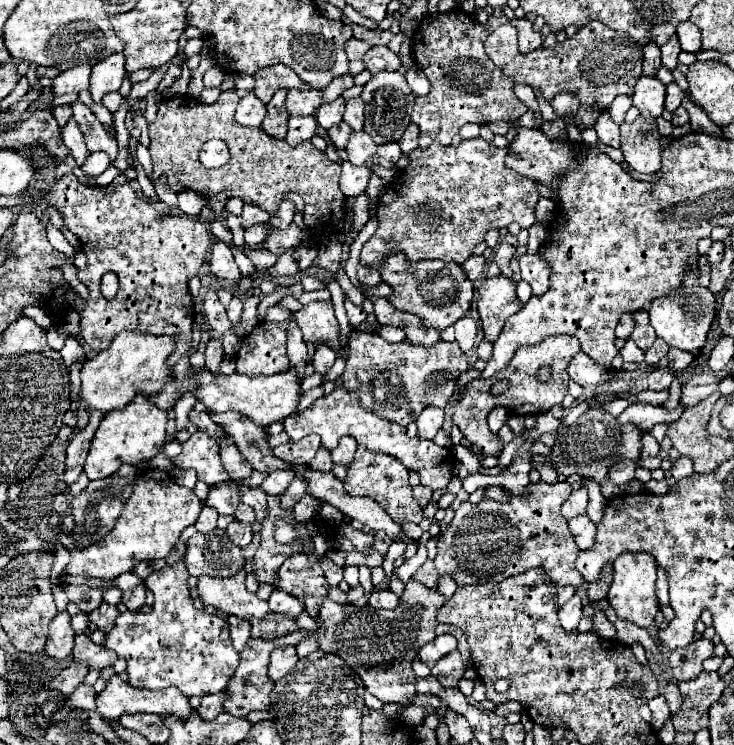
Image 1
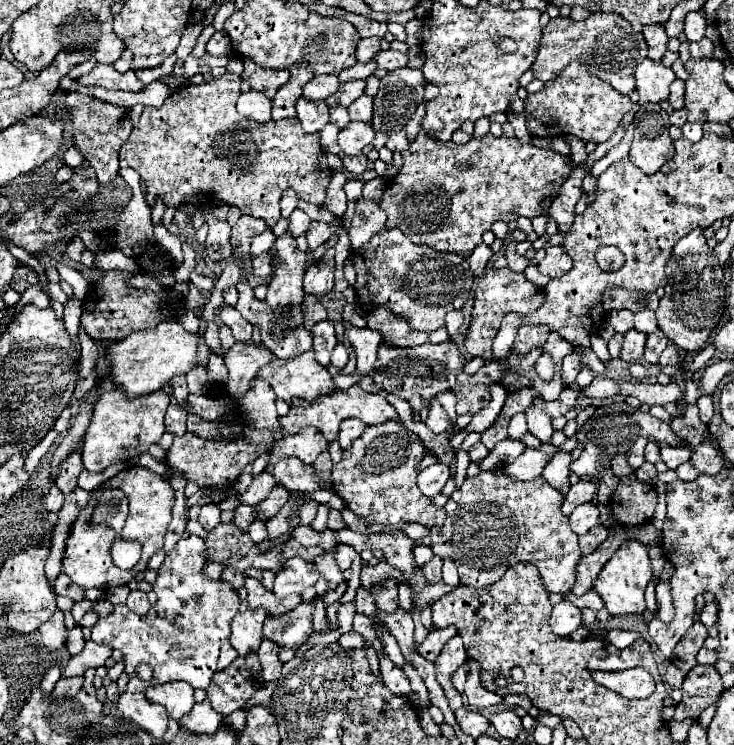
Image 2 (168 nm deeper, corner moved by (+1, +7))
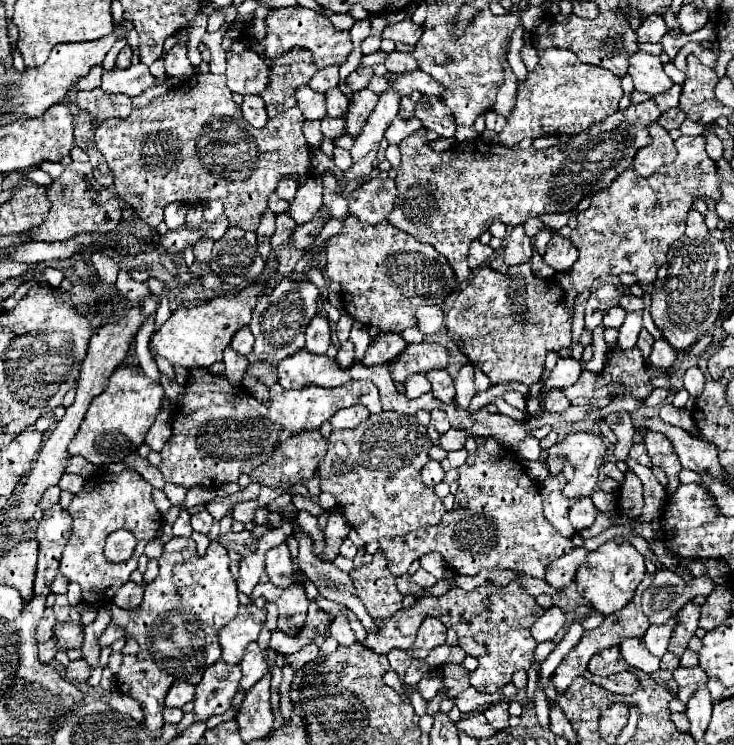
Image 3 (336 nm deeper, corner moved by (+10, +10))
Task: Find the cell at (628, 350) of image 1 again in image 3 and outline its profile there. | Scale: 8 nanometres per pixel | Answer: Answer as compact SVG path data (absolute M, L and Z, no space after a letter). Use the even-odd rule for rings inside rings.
M634 312L634 314L626 314L624 324L618 330L618 342L616 346L620 350L632 350L636 346L636 338L642 330L642 312Z

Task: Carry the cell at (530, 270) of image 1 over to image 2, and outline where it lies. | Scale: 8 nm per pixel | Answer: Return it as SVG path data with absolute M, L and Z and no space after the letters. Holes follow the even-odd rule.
M551 243L545 245L545 257L539 261L539 271L543 275L549 275L551 279L567 273L573 267L571 257L567 257L567 253L563 253L561 247L555 247Z

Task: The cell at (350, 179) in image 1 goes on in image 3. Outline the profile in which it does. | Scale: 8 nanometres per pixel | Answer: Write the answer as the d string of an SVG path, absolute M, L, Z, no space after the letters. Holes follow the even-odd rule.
M336 148L332 158L334 158L336 166L338 166L342 172L346 172L346 170L352 166L352 156L350 156L350 152L348 152L348 150L344 150L344 148Z

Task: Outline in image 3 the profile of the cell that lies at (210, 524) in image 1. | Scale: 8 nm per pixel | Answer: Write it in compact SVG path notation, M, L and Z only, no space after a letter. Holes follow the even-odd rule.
M202 510L202 512L194 512L192 518L190 518L190 522L192 522L192 528L194 528L196 532L208 534L208 532L210 532L210 526L212 526L212 522L214 522L214 518L210 516L210 512Z

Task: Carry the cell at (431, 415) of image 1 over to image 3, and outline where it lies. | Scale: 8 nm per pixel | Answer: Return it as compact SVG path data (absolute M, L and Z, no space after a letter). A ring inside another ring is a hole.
M432 410L430 416L432 416L432 418L430 418L430 426L434 426L440 434L444 434L444 432L450 430L450 422L448 422L446 412L442 412L442 410Z

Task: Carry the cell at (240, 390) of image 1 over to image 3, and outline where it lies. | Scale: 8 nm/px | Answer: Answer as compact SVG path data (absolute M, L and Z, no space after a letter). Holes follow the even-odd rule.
M298 350L296 354L280 360L278 364L266 362L278 374L278 384L282 388L302 390L306 386L322 386L322 388L336 388L350 380L348 372L342 372L336 360L328 356L316 356L308 350Z

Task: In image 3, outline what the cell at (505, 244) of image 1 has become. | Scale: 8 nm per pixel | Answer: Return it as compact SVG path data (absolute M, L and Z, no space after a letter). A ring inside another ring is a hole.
M514 226L508 240L506 240L506 248L504 248L504 262L508 266L518 266L528 262L532 256L532 242L530 238L524 234L522 226Z

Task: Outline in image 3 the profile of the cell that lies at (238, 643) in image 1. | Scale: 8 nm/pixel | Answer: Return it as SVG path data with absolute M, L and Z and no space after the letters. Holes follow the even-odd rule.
M254 604L240 606L234 620L230 620L220 630L222 660L228 664L238 664L246 652L248 642L254 642L260 634L260 628L266 622L266 610L256 608Z

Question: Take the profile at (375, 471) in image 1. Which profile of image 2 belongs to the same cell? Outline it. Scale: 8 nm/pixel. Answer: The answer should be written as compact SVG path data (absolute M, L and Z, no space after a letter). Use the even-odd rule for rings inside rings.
M399 421L367 427L349 449L343 449L343 459L333 465L333 491L355 515L373 527L387 525L393 531L403 531L407 523L421 523L423 527L443 525L445 509L439 509L429 497L423 497L415 481L419 463L425 457L423 449L421 437Z

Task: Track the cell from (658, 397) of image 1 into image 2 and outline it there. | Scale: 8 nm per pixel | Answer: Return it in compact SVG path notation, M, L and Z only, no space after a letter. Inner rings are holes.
M701 397L701 399L697 401L697 407L699 407L701 421L707 425L709 419L713 417L713 401L711 401L711 397Z

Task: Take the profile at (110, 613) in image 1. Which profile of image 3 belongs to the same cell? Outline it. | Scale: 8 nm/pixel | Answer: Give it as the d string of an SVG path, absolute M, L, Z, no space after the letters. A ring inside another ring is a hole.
M58 596L56 598L54 614L56 614L56 620L58 622L66 622L70 618L70 604L68 604L68 598L66 596Z

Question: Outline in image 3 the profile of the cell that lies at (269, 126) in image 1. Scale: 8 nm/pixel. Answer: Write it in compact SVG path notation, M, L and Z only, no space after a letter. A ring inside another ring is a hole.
M304 48L288 50L278 62L270 62L270 82L260 94L266 102L268 116L276 116L296 104L296 88L308 84L316 72L312 56Z

